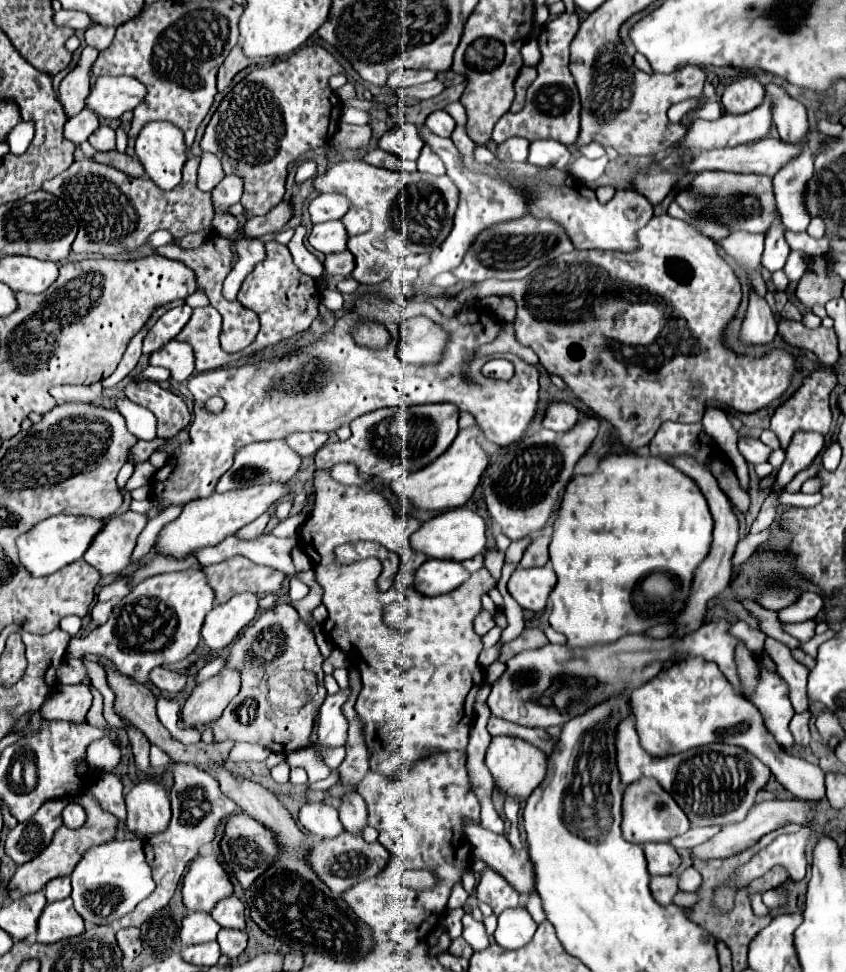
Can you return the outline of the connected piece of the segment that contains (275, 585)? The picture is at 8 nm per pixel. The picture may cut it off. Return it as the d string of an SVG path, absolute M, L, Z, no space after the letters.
M244 556L204 566L202 572L208 578L210 588L216 594L216 604L228 602L234 594L276 594L282 582L288 578L284 572L250 562Z

